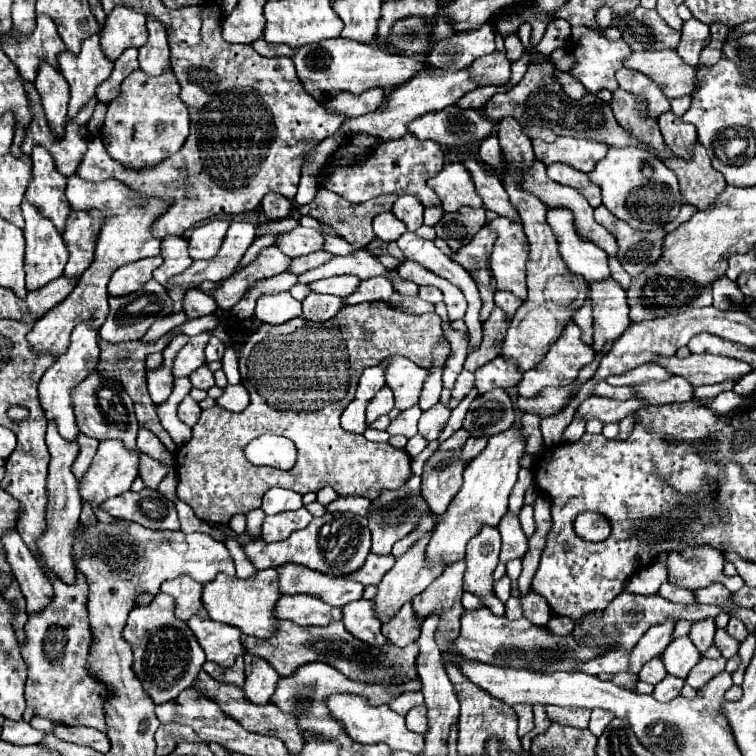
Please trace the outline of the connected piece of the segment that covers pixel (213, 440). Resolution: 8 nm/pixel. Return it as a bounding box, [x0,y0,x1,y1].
[174,301,442,525]

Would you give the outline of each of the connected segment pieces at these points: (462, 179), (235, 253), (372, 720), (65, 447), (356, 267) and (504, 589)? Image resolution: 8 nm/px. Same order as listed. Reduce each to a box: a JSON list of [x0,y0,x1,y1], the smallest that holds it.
[[428,163,482,213],[166,221,256,291],[328,695,424,753],[38,423,82,585],[298,249,388,283],[494,575,511,604]]

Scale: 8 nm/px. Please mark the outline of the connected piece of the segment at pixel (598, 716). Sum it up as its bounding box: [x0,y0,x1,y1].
[588,709,614,737]

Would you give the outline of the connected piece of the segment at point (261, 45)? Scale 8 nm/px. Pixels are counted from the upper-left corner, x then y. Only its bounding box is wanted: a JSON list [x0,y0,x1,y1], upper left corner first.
[252,39,296,57]

